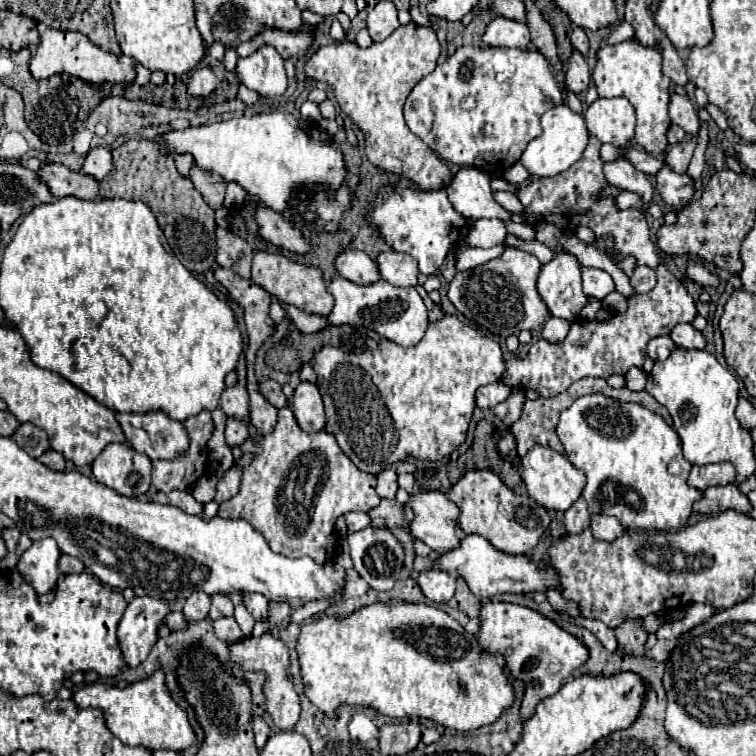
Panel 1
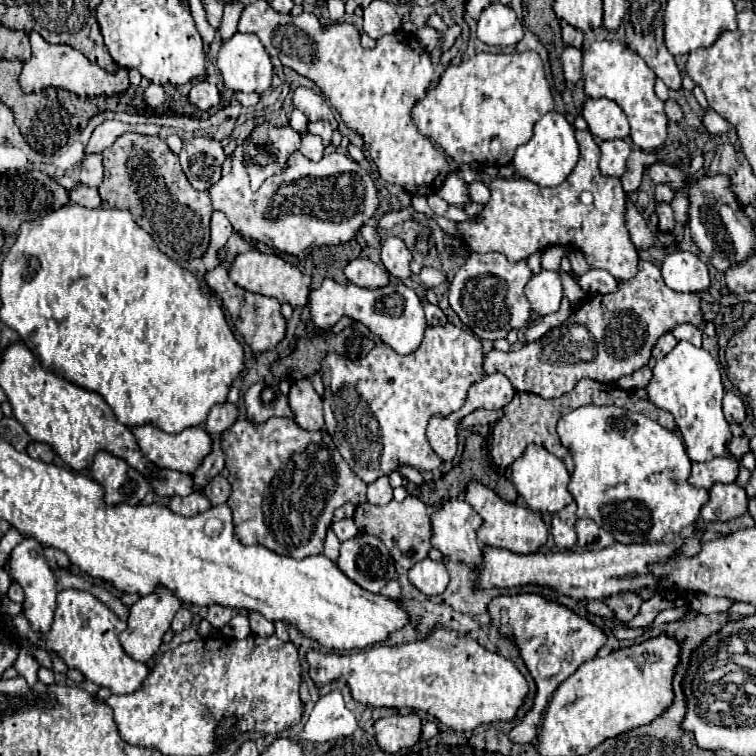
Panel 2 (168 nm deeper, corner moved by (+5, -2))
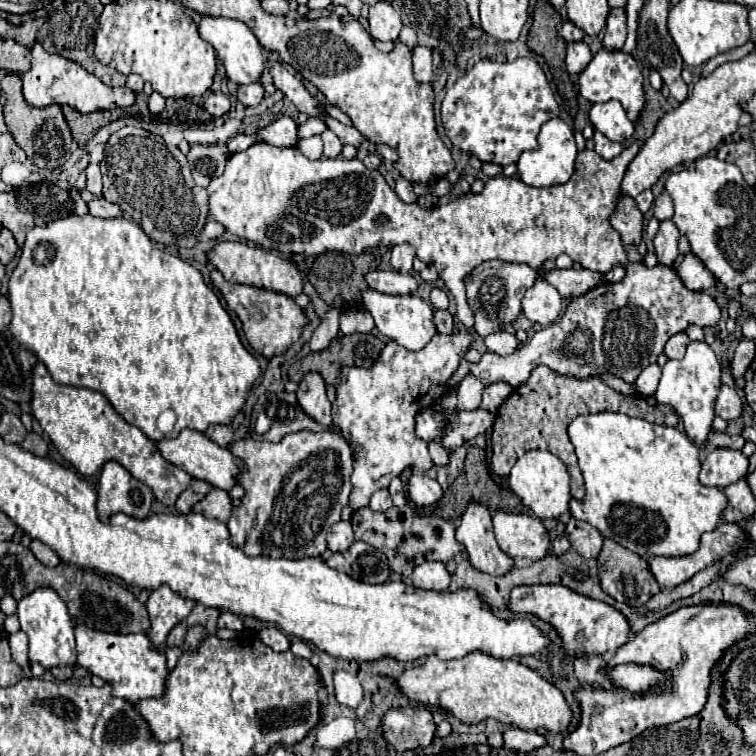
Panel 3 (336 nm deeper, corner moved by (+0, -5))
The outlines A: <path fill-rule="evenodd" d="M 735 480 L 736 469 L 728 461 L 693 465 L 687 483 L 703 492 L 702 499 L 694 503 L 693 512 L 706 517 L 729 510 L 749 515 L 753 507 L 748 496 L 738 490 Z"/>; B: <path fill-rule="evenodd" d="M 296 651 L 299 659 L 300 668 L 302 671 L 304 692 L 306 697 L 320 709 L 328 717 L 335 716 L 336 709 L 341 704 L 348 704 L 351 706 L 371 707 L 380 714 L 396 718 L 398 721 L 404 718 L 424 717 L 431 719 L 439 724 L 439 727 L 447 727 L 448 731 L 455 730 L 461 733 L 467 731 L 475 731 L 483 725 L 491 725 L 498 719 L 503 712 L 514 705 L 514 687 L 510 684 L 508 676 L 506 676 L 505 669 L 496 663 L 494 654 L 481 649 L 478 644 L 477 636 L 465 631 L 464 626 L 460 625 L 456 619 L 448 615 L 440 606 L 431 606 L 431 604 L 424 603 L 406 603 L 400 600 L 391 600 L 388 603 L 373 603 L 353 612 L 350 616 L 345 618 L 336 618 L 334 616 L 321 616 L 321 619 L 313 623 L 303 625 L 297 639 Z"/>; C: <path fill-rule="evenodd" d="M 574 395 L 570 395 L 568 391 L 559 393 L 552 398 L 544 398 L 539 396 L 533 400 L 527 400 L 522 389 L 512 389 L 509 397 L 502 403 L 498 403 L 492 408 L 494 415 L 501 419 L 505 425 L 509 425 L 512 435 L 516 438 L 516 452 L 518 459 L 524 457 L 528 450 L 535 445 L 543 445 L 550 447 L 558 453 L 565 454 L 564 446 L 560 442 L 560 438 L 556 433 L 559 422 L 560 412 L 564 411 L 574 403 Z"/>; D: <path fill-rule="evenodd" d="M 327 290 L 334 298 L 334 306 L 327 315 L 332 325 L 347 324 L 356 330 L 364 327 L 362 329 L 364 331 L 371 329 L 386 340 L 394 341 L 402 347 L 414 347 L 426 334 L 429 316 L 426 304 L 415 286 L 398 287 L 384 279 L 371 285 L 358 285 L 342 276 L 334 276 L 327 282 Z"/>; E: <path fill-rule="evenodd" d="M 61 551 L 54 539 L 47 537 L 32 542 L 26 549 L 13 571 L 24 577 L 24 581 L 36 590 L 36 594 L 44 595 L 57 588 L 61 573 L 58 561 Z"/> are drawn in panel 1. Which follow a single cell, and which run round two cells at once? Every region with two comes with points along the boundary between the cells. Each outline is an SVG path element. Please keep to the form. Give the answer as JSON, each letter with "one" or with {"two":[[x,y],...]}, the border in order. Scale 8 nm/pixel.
{"A":{"two":[[734,484],[730,482],[722,485],[708,486],[702,491]]},"B":"one","C":{"two":[[526,400],[522,403],[521,413],[511,426]]},"D":"one","E":"one"}

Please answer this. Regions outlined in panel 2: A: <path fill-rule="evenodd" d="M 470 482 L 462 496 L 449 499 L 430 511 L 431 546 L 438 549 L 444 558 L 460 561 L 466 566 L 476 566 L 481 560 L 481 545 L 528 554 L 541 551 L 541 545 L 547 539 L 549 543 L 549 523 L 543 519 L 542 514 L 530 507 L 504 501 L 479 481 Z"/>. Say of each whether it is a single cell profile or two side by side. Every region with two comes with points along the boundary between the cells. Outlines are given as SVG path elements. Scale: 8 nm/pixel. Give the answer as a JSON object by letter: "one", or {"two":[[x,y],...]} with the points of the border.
{"A":{"two":[[462,495],[462,498],[482,519],[481,524],[475,531],[476,539],[481,544]]}}

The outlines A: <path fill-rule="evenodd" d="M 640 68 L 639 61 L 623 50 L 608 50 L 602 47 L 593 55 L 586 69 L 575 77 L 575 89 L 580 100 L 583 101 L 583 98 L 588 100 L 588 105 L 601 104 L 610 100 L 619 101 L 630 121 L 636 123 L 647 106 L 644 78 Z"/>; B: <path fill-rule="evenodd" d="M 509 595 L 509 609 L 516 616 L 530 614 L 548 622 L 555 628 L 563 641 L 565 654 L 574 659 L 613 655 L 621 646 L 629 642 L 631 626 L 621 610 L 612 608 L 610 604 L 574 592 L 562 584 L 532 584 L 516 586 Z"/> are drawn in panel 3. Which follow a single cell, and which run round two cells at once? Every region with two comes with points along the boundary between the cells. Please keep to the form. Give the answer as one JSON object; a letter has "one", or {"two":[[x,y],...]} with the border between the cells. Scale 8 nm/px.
{"A":"one","B":"one"}

